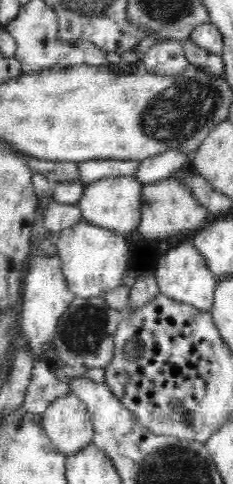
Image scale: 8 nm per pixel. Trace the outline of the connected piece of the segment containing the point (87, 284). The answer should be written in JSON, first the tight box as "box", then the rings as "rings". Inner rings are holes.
{"box":[57,220,131,298],"rings":[[[84,220],[60,231],[57,256],[60,258],[66,283],[76,298],[100,297],[122,284],[127,260],[131,256],[126,240],[127,237],[120,232],[98,227]]]}

